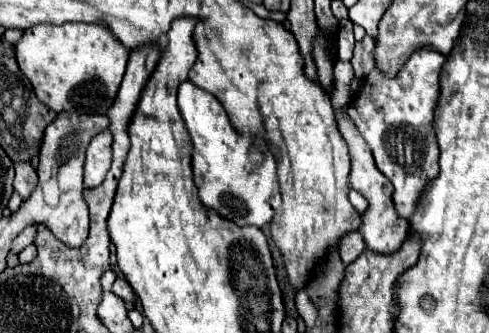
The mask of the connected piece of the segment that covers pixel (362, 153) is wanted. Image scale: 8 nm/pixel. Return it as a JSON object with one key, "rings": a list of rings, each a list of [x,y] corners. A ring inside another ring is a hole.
{"rings":[[[335,110],[335,116],[337,116],[337,124],[339,124],[339,130],[349,146],[349,154],[351,154],[351,174],[349,174],[349,182],[351,186],[363,194],[363,198],[369,202],[367,210],[361,214],[361,226],[359,226],[359,232],[367,244],[367,248],[371,252],[377,252],[377,254],[393,254],[401,248],[401,244],[405,242],[407,238],[407,220],[397,216],[395,208],[393,208],[393,200],[391,200],[391,194],[393,194],[393,186],[389,184],[389,180],[377,170],[375,166],[375,160],[373,160],[373,154],[367,146],[367,142],[361,138],[361,134],[357,132],[357,128],[353,126],[353,122],[349,120],[347,114],[343,114],[341,110]]]}

